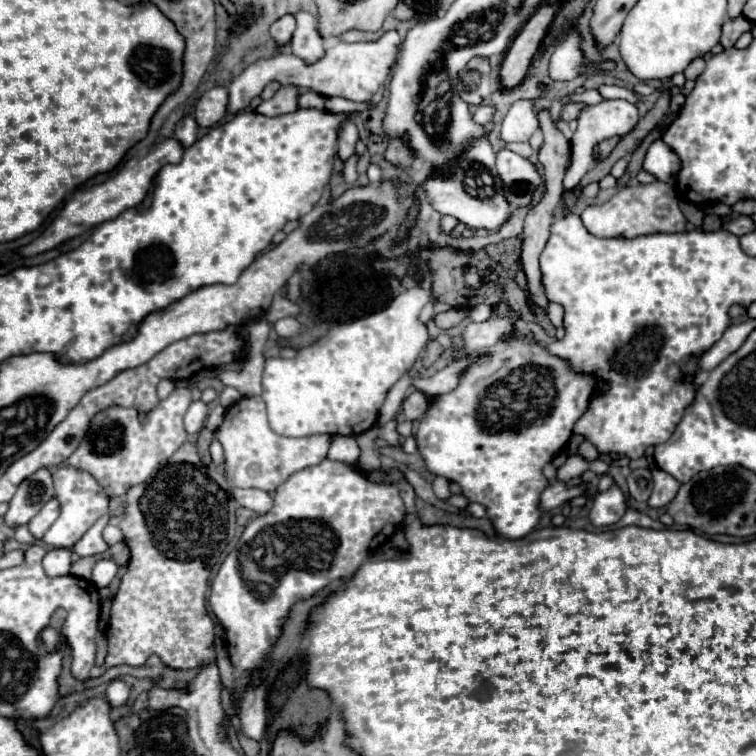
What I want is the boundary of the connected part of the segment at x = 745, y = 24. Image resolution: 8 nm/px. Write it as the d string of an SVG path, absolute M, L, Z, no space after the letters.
M737 17L737 19L731 19L731 21L725 21L723 25L723 35L721 35L721 45L723 49L729 49L735 45L735 41L751 29L751 21L747 21L745 17Z

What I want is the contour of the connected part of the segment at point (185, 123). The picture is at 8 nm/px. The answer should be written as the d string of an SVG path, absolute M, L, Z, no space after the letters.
M187 115L187 117L183 117L179 123L177 123L177 127L175 127L175 137L181 141L181 145L183 147L189 147L189 145L193 145L195 143L195 139L197 139L197 121L191 117L191 115Z

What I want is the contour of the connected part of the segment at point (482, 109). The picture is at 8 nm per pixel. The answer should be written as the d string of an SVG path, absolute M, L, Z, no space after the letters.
M479 105L477 111L475 111L475 115L473 115L473 119L477 123L481 123L481 125L489 125L491 119L493 119L493 113L495 113L493 105Z

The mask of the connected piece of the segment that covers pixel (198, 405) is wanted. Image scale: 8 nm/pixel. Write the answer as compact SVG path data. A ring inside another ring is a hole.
M193 401L185 413L185 431L187 433L199 433L205 425L205 419L209 415L209 407L203 401Z

